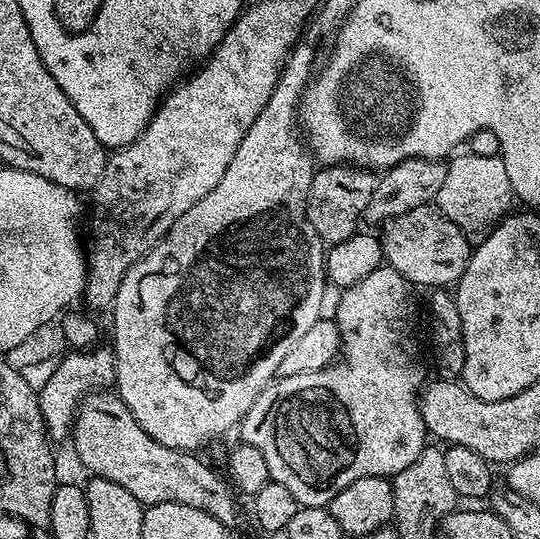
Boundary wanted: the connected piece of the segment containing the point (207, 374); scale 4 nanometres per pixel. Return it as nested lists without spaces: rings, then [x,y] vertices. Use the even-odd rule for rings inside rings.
[[[306,40],[296,42],[277,80],[277,88],[273,88],[273,96],[269,96],[269,104],[261,108],[261,116],[253,120],[253,128],[245,132],[245,140],[241,140],[237,152],[233,152],[233,160],[229,160],[229,168],[225,168],[221,184],[217,184],[217,188],[213,188],[209,196],[197,200],[197,204],[193,204],[193,208],[189,208],[189,212],[185,212],[185,216],[181,216],[181,220],[177,220],[177,224],[169,228],[166,236],[145,257],[137,260],[137,264],[133,264],[129,272],[125,272],[125,280],[121,280],[119,295],[110,311],[111,326],[115,329],[114,389],[136,417],[137,424],[158,444],[165,444],[165,448],[199,452],[206,442],[213,441],[218,434],[223,434],[226,430],[234,431],[249,412],[249,408],[253,408],[261,391],[276,381],[281,360],[285,360],[285,355],[296,346],[297,340],[301,340],[301,336],[305,336],[305,332],[309,332],[309,328],[313,328],[313,324],[320,320],[321,292],[325,285],[325,246],[316,234],[312,219],[307,219],[310,186],[317,171],[317,162],[305,145],[304,135],[297,125],[299,100],[307,91],[307,84],[313,77],[313,67],[316,65],[314,62],[314,44]]]

